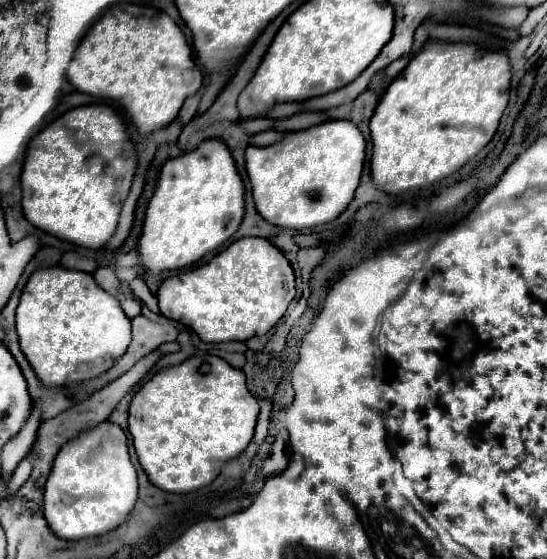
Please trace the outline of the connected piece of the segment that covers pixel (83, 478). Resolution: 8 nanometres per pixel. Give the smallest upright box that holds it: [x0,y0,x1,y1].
[43,422,137,540]

